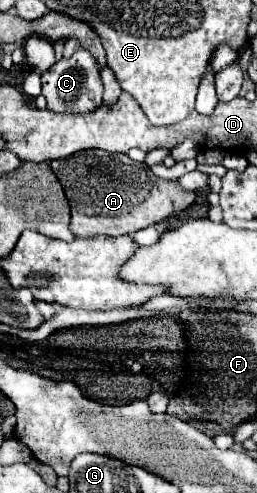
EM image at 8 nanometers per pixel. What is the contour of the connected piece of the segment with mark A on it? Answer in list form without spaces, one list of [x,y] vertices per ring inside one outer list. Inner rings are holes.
[[[91,149],[51,161],[49,165],[71,205],[71,233],[75,237],[131,235],[187,209],[195,201],[195,193],[179,187],[179,181],[155,177],[145,163],[137,163],[125,153]]]

